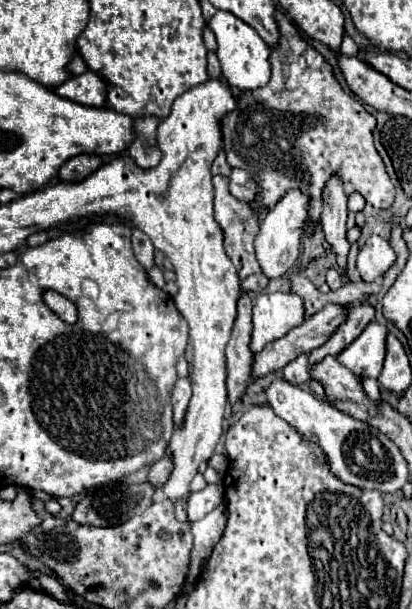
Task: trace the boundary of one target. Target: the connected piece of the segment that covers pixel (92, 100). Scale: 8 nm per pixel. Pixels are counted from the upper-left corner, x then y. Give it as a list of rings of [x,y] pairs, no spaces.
[[[91,70],[53,86],[53,92],[83,106],[105,106],[105,82]]]

